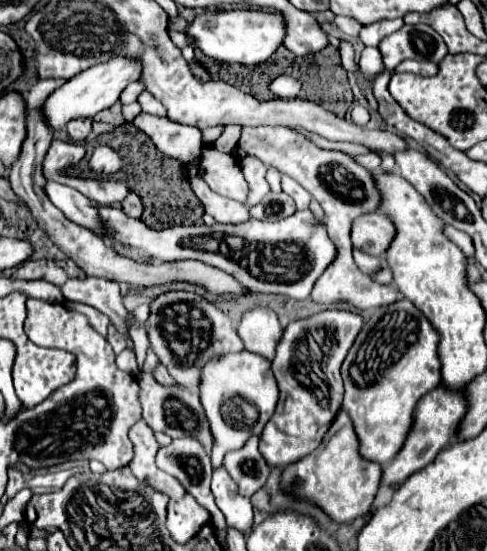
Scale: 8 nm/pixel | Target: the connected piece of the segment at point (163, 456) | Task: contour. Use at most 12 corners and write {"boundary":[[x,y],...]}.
{"boundary":[[196,439],[160,447],[156,463],[224,519],[210,491],[210,457]]}

